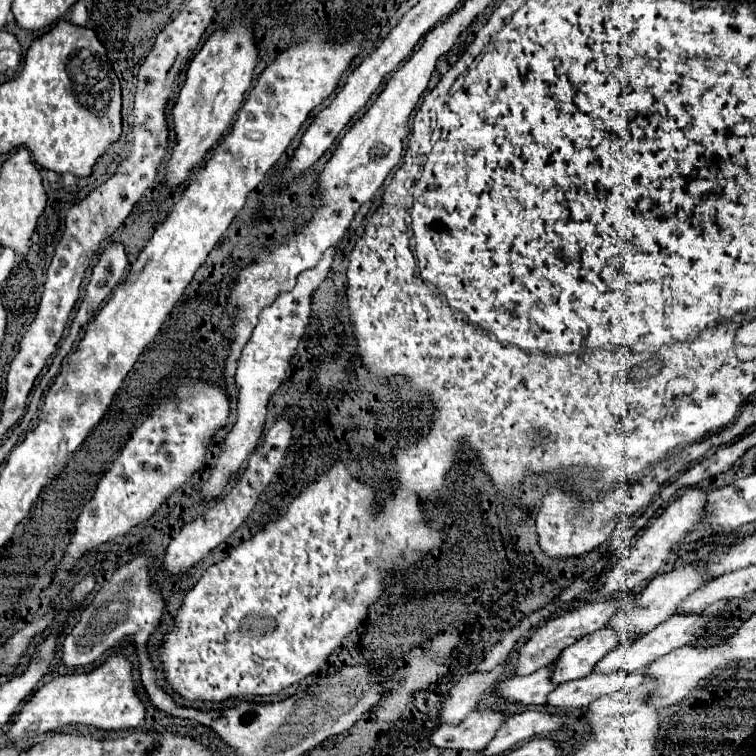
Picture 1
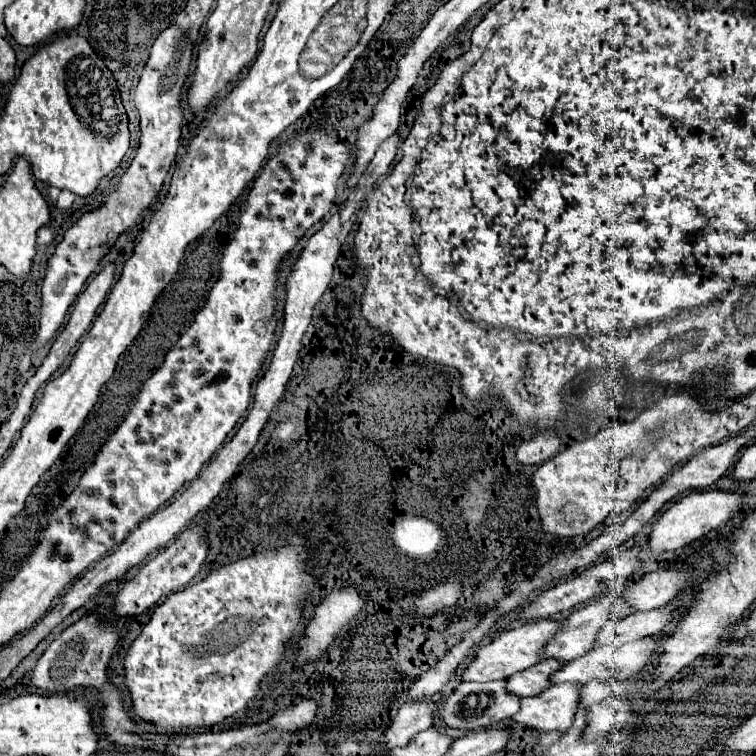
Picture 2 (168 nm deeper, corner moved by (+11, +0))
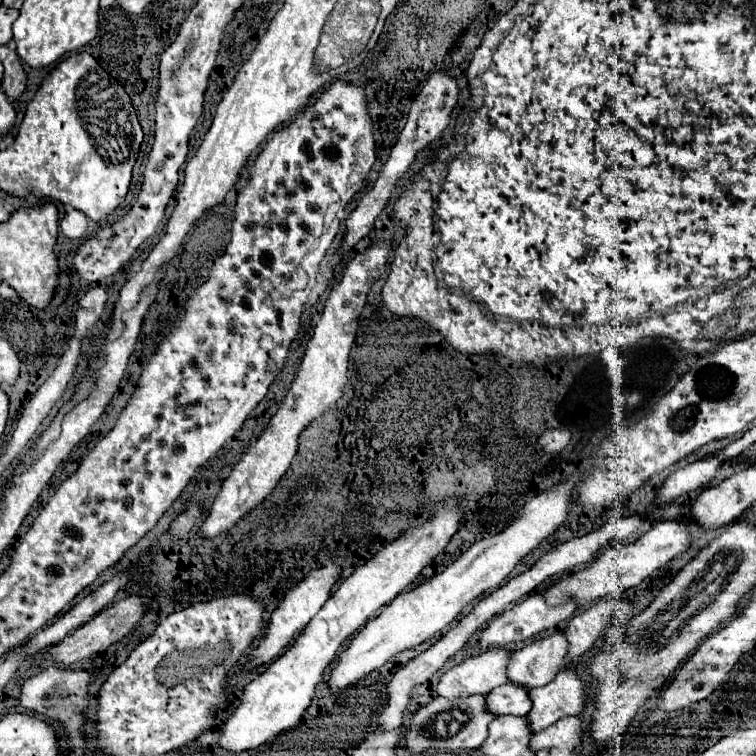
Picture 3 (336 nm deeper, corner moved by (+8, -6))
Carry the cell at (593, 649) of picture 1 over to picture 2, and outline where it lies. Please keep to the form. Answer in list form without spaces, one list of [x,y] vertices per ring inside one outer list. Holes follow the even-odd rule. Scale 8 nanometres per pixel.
[[[546,658],[518,674],[514,674],[512,678],[508,678],[508,692],[516,694],[516,696],[536,696],[540,692],[544,692],[552,682],[552,674],[564,666],[564,662],[556,662],[554,658]]]

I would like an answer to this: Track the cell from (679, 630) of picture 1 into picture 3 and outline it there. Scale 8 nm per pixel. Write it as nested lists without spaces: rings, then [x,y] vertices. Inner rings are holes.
[[[573,670],[559,672],[549,684],[529,690],[533,708],[527,714],[527,724],[531,734],[549,728],[563,716],[579,714],[585,706],[587,694],[587,684]]]

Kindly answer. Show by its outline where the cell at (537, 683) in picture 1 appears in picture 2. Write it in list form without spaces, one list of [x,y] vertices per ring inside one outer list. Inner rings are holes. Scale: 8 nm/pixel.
[[[496,680],[496,682],[462,682],[452,696],[448,696],[442,704],[440,716],[450,728],[460,728],[460,730],[476,730],[484,726],[498,724],[506,718],[512,718],[516,710],[520,710],[520,700],[516,694],[508,694],[506,690],[506,680]]]

